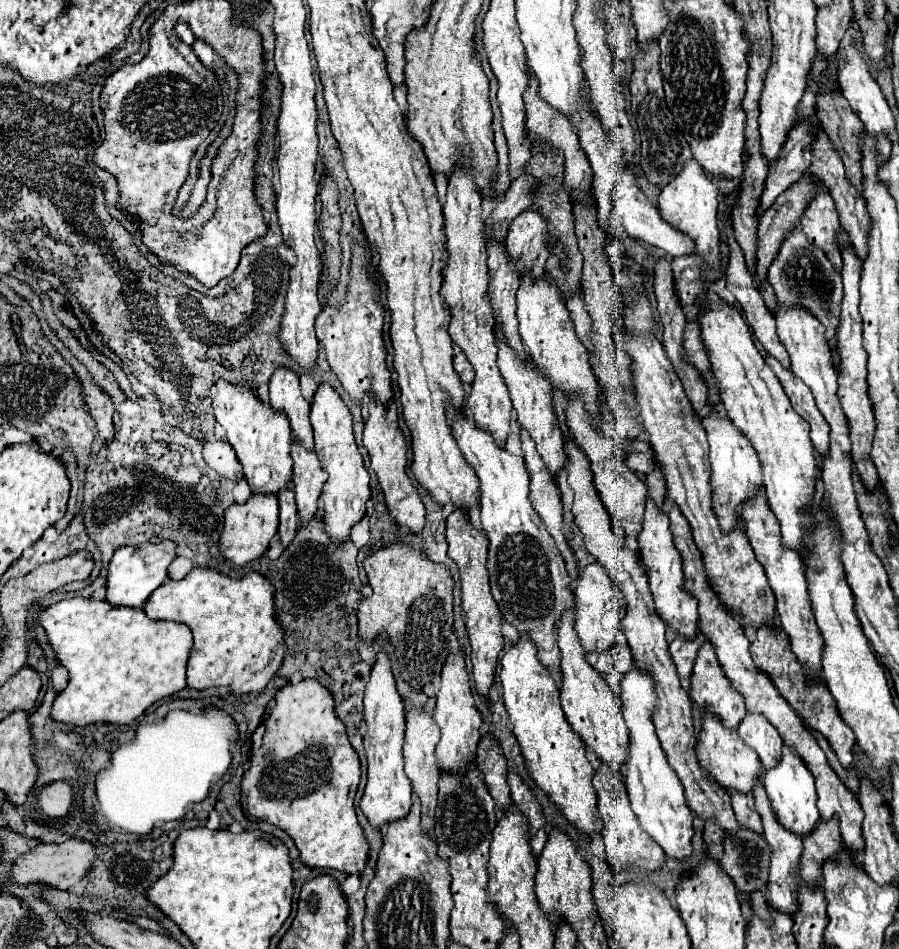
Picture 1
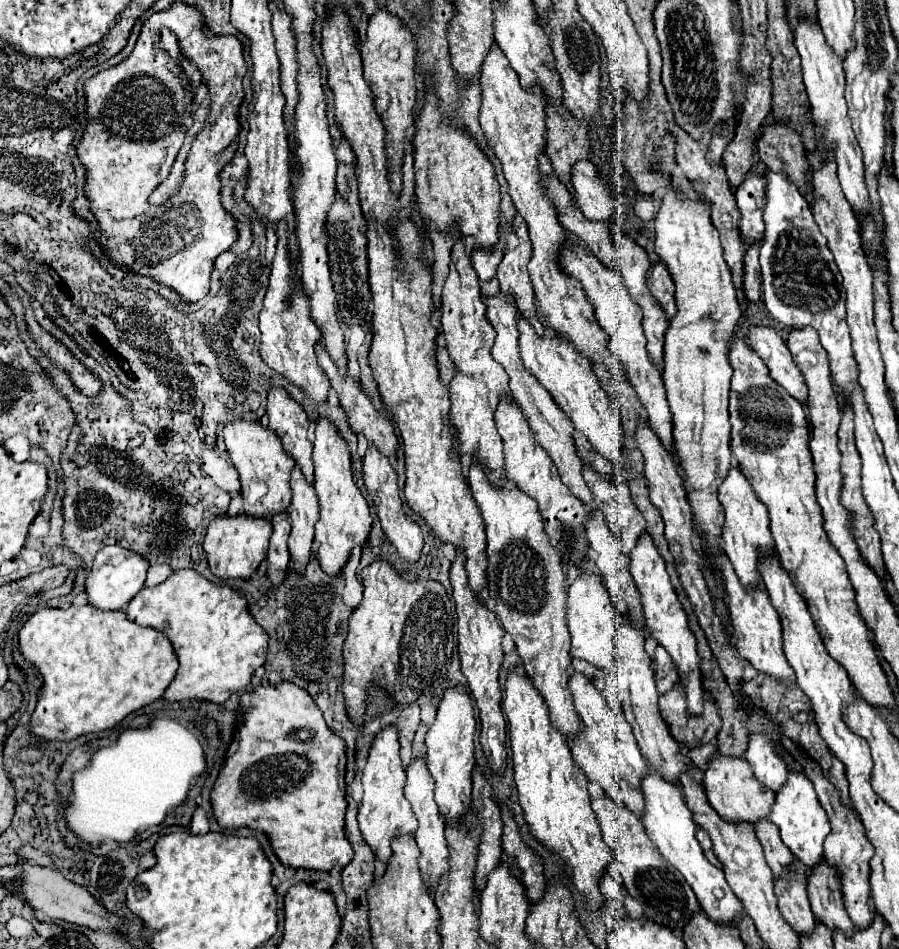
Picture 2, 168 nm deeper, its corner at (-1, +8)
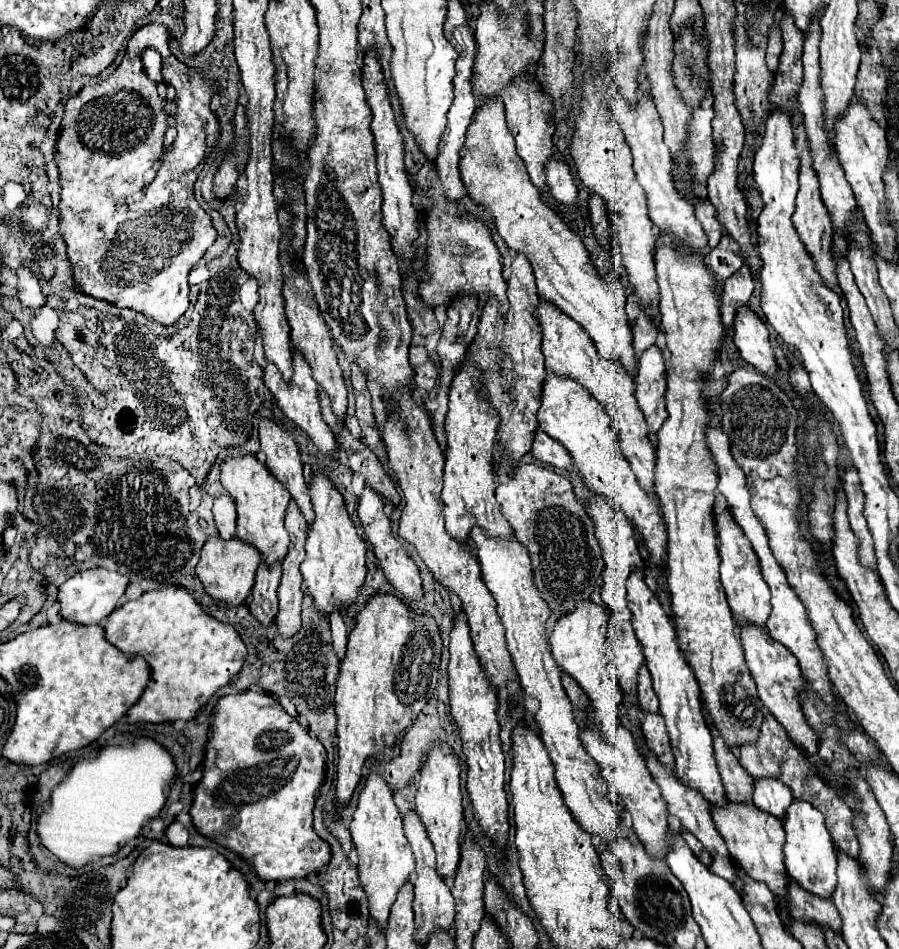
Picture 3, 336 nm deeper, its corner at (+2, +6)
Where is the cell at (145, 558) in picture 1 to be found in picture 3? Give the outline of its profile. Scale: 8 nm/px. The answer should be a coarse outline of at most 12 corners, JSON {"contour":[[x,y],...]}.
{"contour":[[83,570],[59,586],[61,616],[101,624],[129,578]]}

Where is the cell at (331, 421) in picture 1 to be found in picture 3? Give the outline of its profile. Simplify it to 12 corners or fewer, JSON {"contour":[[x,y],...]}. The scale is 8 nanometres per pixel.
{"contour":[[323,472],[307,488],[315,520],[301,564],[321,612],[347,608],[367,548]]}

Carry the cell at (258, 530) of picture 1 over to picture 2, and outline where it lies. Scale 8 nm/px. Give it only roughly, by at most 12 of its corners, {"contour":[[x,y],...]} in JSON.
{"contour":[[218,516],[202,542],[208,568],[250,580],[270,522]]}

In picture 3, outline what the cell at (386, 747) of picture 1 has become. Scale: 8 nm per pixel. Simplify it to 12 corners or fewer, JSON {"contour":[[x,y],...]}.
{"contour":[[367,774],[351,836],[383,930],[415,872],[393,792]]}

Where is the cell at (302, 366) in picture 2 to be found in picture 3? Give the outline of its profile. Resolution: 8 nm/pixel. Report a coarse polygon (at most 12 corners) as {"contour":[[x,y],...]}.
{"contour":[[293,350],[293,378],[267,362],[265,386],[321,452],[335,446],[311,366]]}

